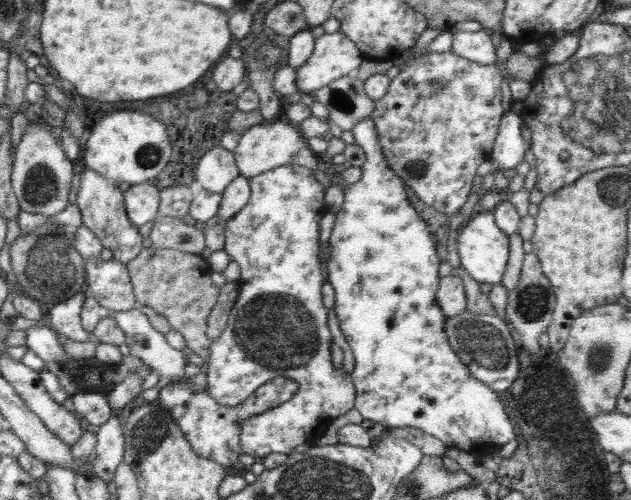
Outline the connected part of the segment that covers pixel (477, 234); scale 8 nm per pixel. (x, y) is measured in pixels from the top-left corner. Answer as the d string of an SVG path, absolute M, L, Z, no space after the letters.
M486 210L463 224L459 230L457 248L460 265L470 272L470 276L480 283L493 285L502 283L510 259L510 236L498 227L492 210Z

